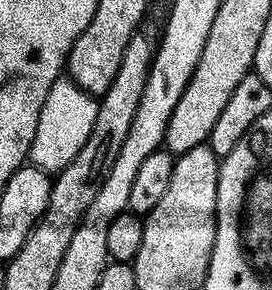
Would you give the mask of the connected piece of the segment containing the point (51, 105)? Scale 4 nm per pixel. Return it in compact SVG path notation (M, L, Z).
M59 77L52 89L48 89L48 97L44 97L40 121L36 121L36 137L32 137L29 162L47 173L63 171L72 157L84 149L84 141L88 141L88 133L92 133L92 124L96 122L97 108L95 96L77 87L73 79Z

